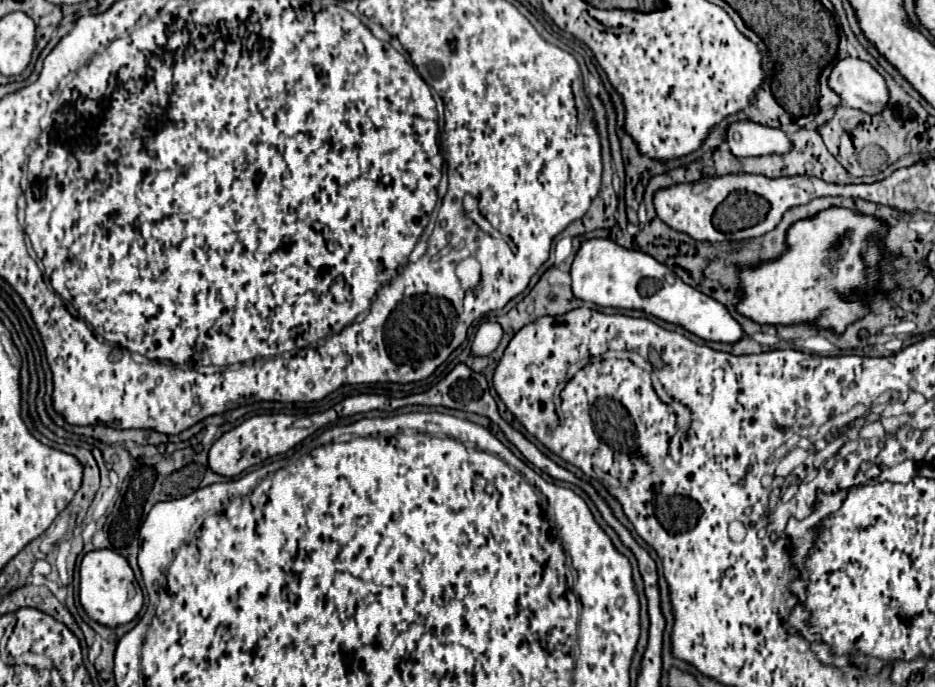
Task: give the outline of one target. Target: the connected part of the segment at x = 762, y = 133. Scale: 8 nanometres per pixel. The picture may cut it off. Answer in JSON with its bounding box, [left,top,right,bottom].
[728,123,792,157]

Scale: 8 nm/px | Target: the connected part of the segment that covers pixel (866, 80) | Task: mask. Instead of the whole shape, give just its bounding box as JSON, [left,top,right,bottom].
[828,57,890,115]

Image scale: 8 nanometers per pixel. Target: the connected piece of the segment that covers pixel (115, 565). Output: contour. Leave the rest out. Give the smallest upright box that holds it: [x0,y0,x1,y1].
[80,549,144,627]

